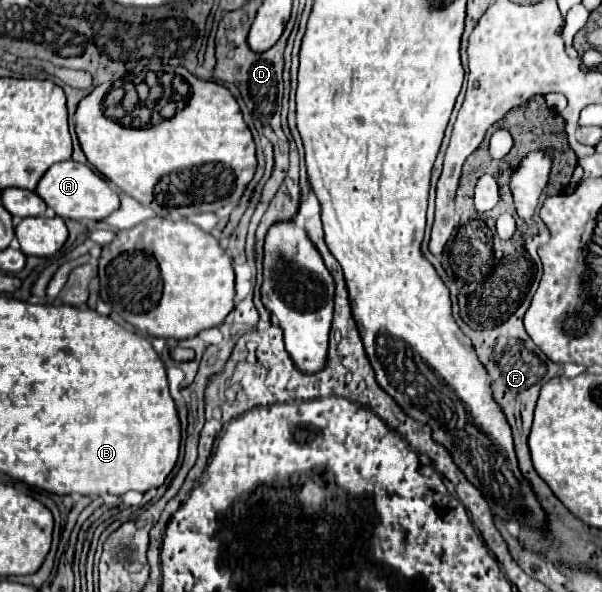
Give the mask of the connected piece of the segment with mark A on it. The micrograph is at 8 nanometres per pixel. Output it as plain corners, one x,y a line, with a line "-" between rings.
74,160
58,162
54,164
38,182
36,194
56,212
60,218
70,218
70,220
104,220
108,218
114,210
120,208
120,198
114,188
110,188
96,172
92,172
88,166
78,164

